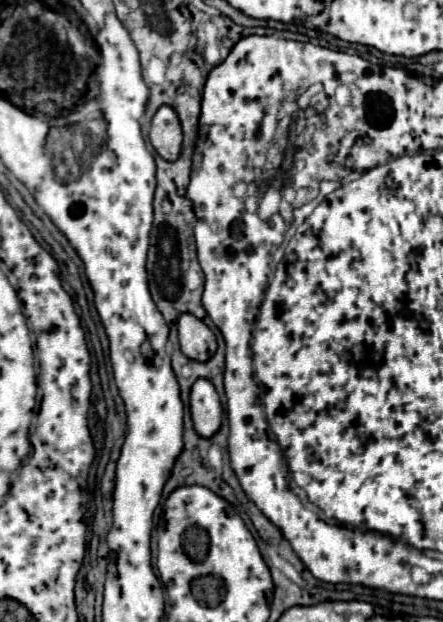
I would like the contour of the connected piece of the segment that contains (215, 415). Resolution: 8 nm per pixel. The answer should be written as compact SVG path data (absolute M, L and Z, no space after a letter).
M199 378L191 388L189 406L197 434L203 438L211 438L219 430L223 416L221 400L215 386L209 380Z

